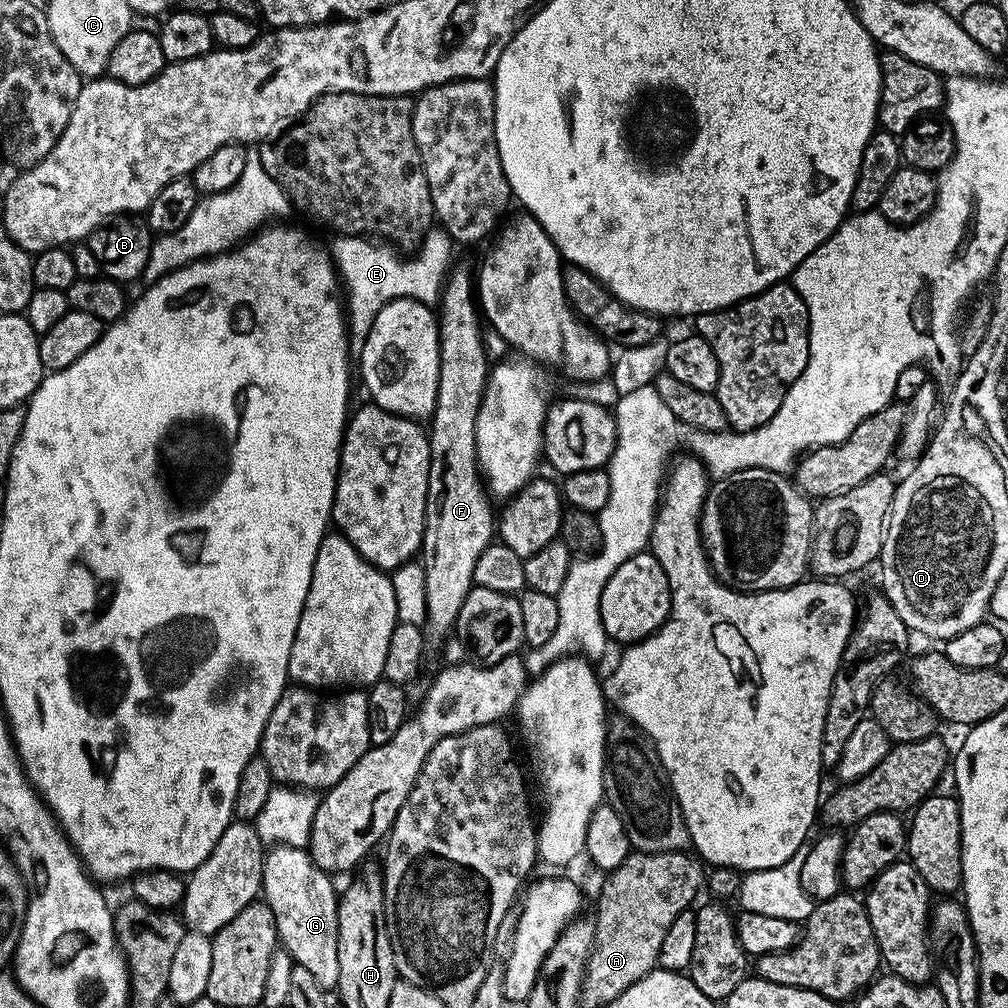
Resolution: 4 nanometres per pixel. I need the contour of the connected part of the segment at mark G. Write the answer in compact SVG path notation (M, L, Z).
M276 844L265 851L262 899L274 914L279 943L292 956L292 963L310 970L314 982L326 990L335 989L338 982L338 888L332 885L332 880L333 877L322 871L303 848Z

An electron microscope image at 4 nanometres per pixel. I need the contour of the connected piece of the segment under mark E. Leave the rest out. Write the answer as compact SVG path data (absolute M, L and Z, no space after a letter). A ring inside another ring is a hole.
M433 235L415 249L414 254L409 255L412 256L409 260L403 260L400 257L403 255L393 250L387 243L377 242L372 238L349 236L336 238L336 241L330 244L332 262L336 265L343 291L346 293L346 323L353 341L363 341L378 310L382 310L382 306L386 306L391 300L409 296L412 300L429 306L439 301L444 281L450 271L450 263L448 264L450 240L447 235L439 235L436 237Z

